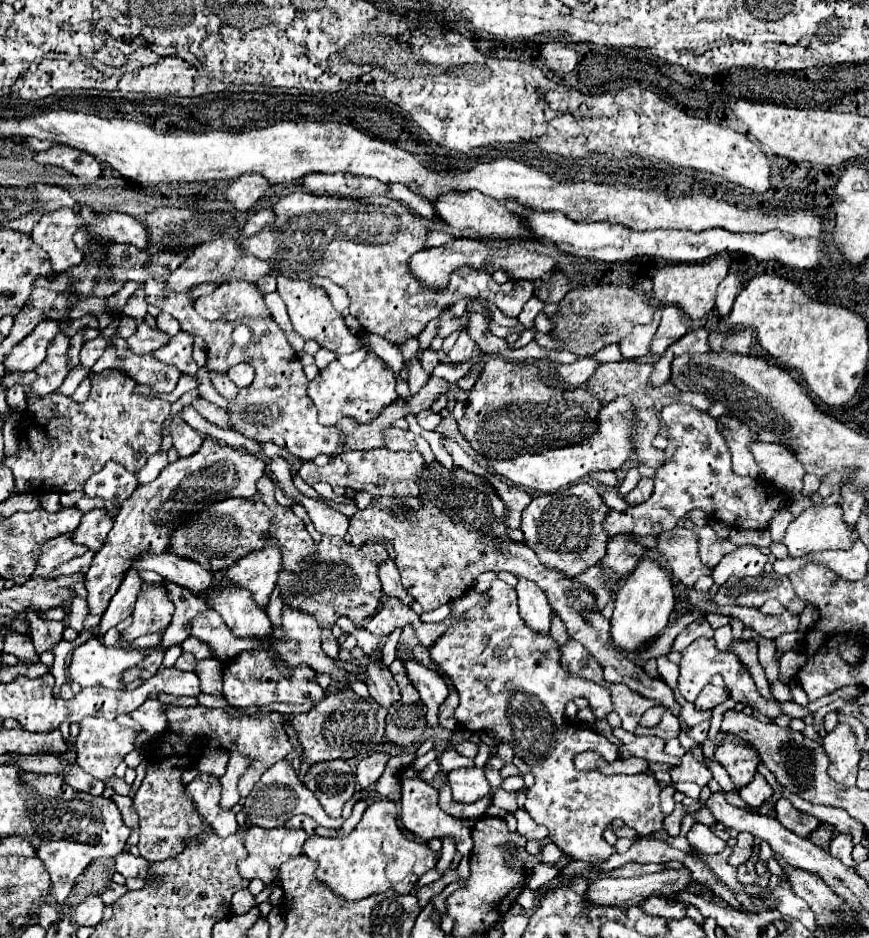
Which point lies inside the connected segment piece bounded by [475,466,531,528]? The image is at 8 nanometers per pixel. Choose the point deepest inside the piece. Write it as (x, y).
(517, 499)

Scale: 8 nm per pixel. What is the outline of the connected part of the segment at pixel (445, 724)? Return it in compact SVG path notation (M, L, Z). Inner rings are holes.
M455 688L449 690L449 696L446 701L440 706L439 709L439 721L440 726L451 731L458 730L460 726L457 720L453 718L453 712L459 704L458 692Z

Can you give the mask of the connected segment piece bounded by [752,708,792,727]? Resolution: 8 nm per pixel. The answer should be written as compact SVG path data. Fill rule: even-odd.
M753 708L753 716L755 716L757 719L761 720L761 722L765 723L773 723L780 727L787 727L790 724L790 721L792 720L791 717L787 715L781 715L777 718L768 718L767 716L761 714L756 708Z

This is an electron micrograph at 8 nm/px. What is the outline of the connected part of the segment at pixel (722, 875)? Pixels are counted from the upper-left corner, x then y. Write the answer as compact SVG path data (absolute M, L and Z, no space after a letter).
M725 848L721 854L715 854L713 858L705 858L701 854L697 854L697 856L701 860L705 860L717 877L729 887L734 888L741 884L737 879L737 868L728 863L728 858L731 856L731 848Z

